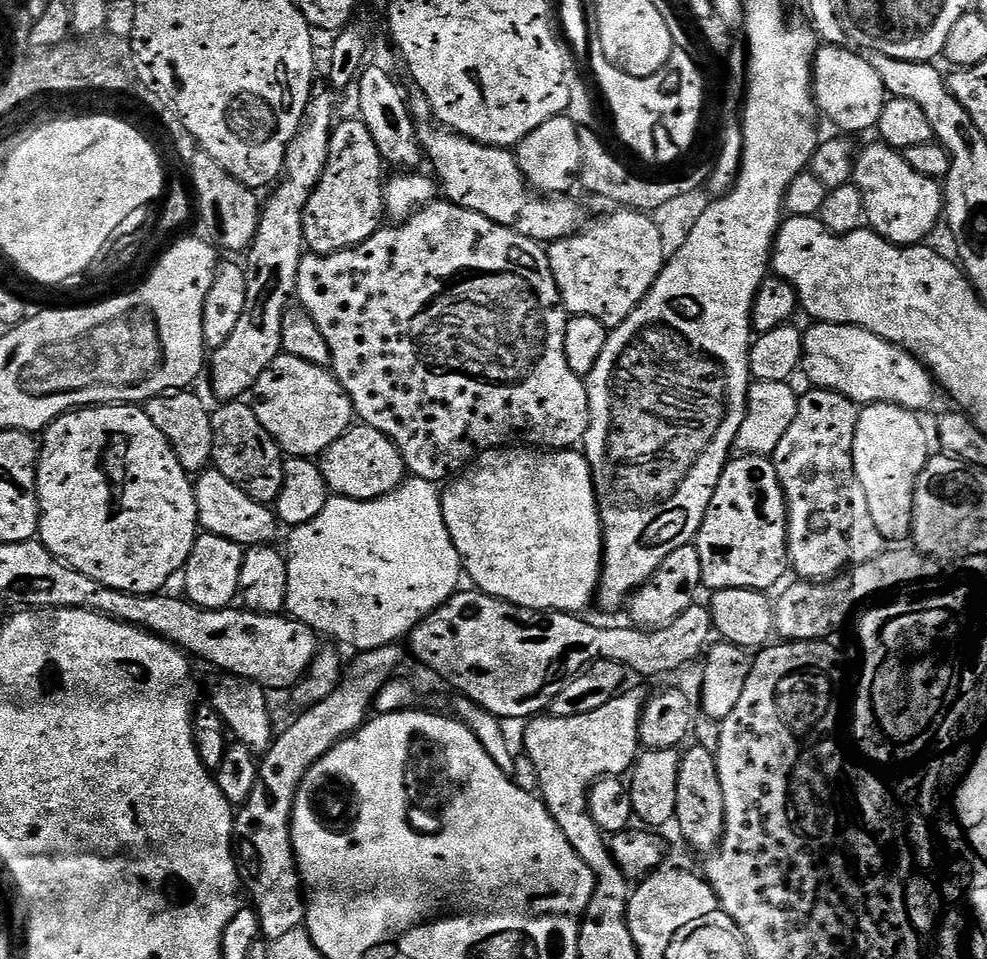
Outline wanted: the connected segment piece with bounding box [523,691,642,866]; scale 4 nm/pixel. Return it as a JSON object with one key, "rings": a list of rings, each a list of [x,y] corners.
{"rings":[[[621,691],[610,702],[577,716],[541,714],[523,725],[524,748],[540,783],[539,799],[548,807],[549,814],[562,830],[566,842],[584,863],[594,865],[600,848],[596,843],[602,833],[590,818],[586,793],[597,780],[606,776],[619,777],[620,771],[631,769],[638,755],[638,731],[642,696]]]}

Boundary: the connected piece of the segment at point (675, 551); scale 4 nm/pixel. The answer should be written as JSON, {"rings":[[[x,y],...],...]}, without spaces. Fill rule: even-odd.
{"rings":[[[680,542],[675,546],[669,547],[666,558],[662,558],[662,562],[656,567],[651,578],[649,578],[645,584],[641,584],[631,596],[627,597],[626,605],[628,604],[628,616],[632,619],[629,621],[631,621],[635,627],[650,630],[663,626],[693,607],[694,600],[692,600],[692,595],[695,594],[696,588],[699,589],[701,587],[700,559],[698,558],[698,550],[696,549],[695,543],[684,543],[685,542]]]}

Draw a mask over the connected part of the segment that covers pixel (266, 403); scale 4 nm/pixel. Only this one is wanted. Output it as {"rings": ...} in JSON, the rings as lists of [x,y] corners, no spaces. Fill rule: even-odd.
{"rings":[[[276,356],[262,378],[258,378],[255,396],[258,422],[262,422],[264,429],[292,458],[319,457],[354,423],[352,403],[335,375],[328,368],[320,368],[302,358]]]}

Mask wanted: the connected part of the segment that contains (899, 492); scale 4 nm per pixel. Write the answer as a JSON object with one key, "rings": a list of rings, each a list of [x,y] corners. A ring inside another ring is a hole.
{"rings":[[[866,404],[859,409],[856,421],[855,439],[864,447],[860,456],[872,464],[877,463],[877,472],[870,473],[864,480],[865,501],[863,500],[863,503],[866,505],[868,516],[878,528],[878,534],[882,534],[888,542],[903,541],[900,539],[903,536],[905,539],[911,533],[912,493],[908,472],[896,461],[895,454],[888,448],[876,447],[879,446],[880,440],[901,440],[904,444],[910,443],[920,428],[919,422],[916,421],[916,414],[915,411],[902,408],[899,404]]]}

